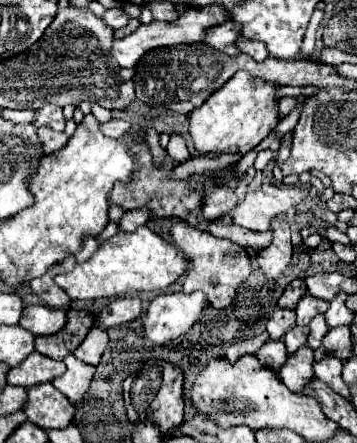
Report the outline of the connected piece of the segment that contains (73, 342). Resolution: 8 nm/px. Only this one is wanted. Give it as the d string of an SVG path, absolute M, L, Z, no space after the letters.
M68 311L64 329L50 337L36 337L36 351L50 359L64 359L74 353L94 325L94 315L88 311Z

